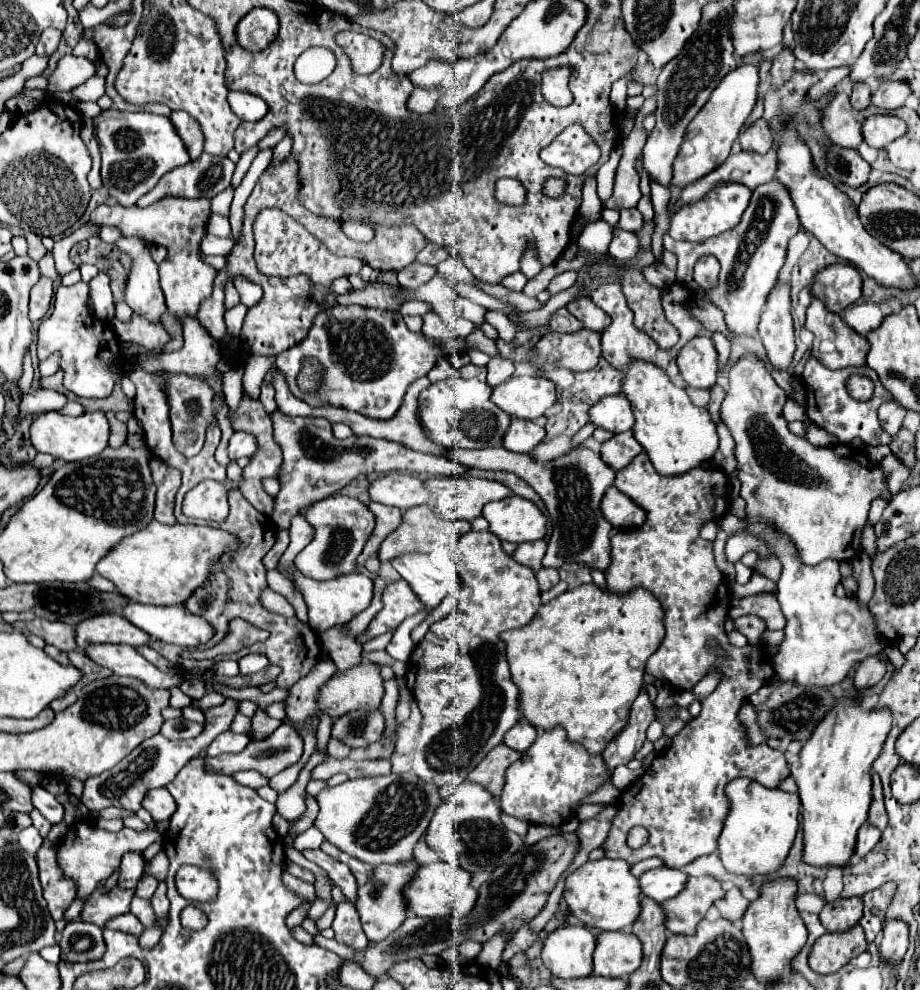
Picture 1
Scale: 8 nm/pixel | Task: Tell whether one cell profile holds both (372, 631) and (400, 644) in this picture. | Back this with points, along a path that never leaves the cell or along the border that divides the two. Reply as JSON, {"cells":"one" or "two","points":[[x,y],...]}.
{"cells":"two","points":[[395,629],[406,618],[421,612],[423,609]]}

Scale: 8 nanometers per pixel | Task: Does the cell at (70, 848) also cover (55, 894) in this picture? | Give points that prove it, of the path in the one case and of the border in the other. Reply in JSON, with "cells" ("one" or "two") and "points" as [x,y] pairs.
{"cells":"two","points":[[57,845],[58,864],[61,866],[63,873],[66,874],[67,877],[73,878],[78,883],[77,898]]}

